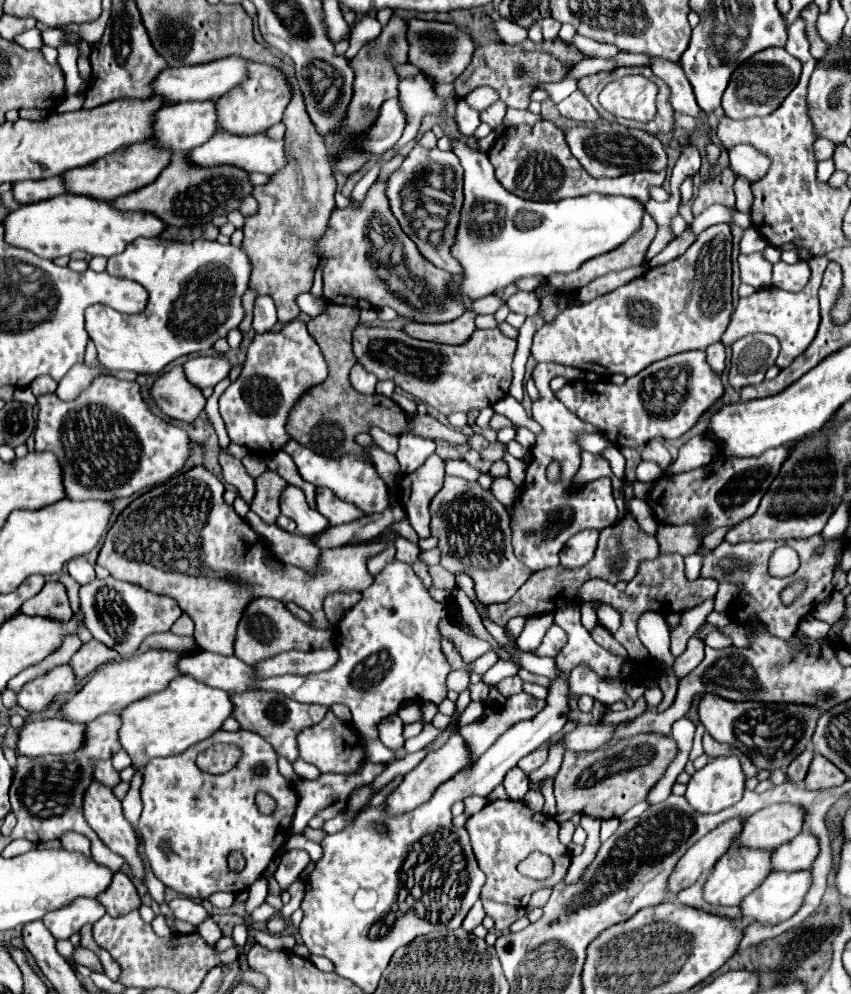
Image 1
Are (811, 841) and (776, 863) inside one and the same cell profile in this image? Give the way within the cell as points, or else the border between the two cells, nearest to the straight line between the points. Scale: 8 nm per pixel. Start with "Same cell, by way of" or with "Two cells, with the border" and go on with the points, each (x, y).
Same cell, by way of (793, 851)

